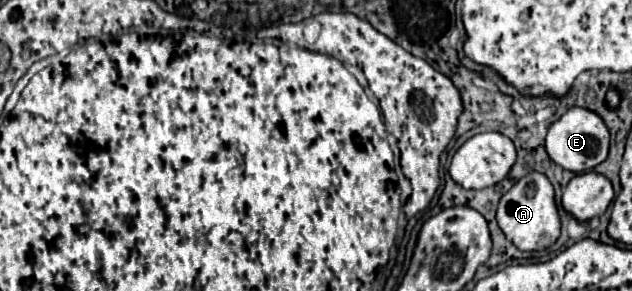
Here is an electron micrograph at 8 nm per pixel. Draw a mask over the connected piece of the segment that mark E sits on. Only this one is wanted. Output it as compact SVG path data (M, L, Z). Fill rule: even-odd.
M570 108L560 120L556 120L548 128L546 136L546 152L548 156L562 166L564 170L570 170L574 174L580 174L584 170L592 170L594 166L602 164L608 158L608 146L610 146L610 132L602 118L586 108Z

